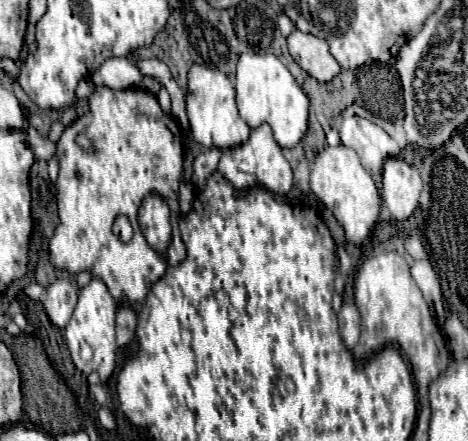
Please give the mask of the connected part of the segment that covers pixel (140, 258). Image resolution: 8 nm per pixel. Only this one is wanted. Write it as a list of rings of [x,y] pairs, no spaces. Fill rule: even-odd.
[[[96,87],[94,93],[88,97],[88,113],[84,113],[80,119],[76,119],[70,127],[64,129],[60,141],[56,143],[56,157],[60,163],[60,173],[56,181],[56,203],[58,203],[58,215],[60,225],[54,231],[54,237],[50,239],[50,263],[56,269],[66,269],[68,273],[82,273],[88,271],[94,279],[102,279],[108,287],[110,295],[120,303],[128,307],[138,307],[144,303],[150,285],[154,285],[166,271],[168,265],[178,265],[186,257],[184,243],[180,239],[178,231],[179,185],[183,172],[182,133],[172,115],[166,115],[158,99],[142,91],[140,87],[130,89],[110,89],[110,87]],[[84,133],[90,143],[92,151],[86,151],[76,145],[76,135]],[[148,193],[160,193],[164,199],[170,199],[170,211],[172,211],[172,241],[170,241],[170,259],[162,261],[162,257],[144,241],[144,235],[138,227],[138,207],[140,201]],[[118,215],[126,215],[132,223],[134,237],[130,243],[122,243],[112,233],[112,223]]]

